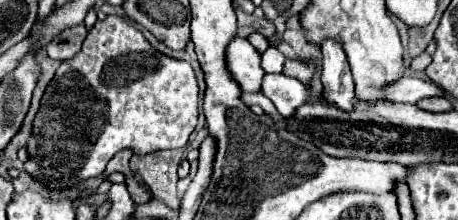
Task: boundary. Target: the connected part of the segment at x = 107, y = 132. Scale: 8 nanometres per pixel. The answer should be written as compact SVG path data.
M107 16L89 30L79 54L65 60L45 88L27 142L29 158L23 168L45 188L61 192L81 180L97 178L107 162L123 148L137 148L137 154L183 148L197 126L197 94L197 78L189 62L159 54L121 16Z

